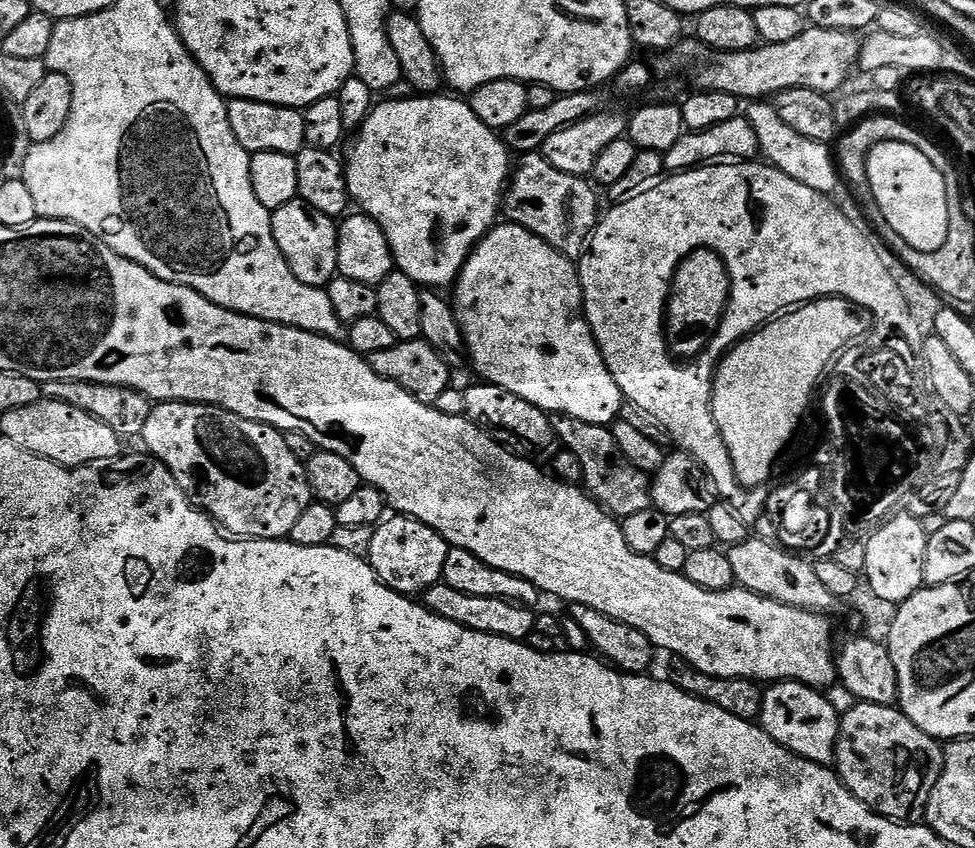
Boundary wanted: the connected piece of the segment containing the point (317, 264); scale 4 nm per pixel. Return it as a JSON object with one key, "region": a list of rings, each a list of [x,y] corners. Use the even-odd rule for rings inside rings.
{"region":[[[297,198],[272,213],[272,229],[286,262],[292,267],[298,279],[306,286],[327,289],[328,283],[336,279],[340,270],[338,264],[340,229],[337,221],[322,214],[322,210],[314,210],[314,206],[305,204],[303,200]]]}

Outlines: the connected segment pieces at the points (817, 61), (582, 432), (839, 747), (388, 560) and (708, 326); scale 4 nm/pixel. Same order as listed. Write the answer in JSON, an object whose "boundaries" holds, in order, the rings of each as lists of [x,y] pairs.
{"boundaries":[[[[810,26],[805,32],[798,34],[798,38],[793,38],[790,42],[761,43],[745,52],[713,52],[701,40],[685,38],[673,48],[655,57],[654,72],[657,77],[689,76],[696,83],[697,89],[734,94],[744,102],[760,102],[765,98],[775,98],[782,90],[794,90],[795,88],[809,88],[825,94],[839,93],[845,87],[843,84],[847,82],[852,68],[854,72],[859,65],[861,55],[862,40],[857,33]]],[[[557,415],[552,421],[556,437],[567,451],[573,452],[582,462],[583,487],[600,503],[604,511],[617,518],[642,514],[642,510],[653,507],[652,480],[649,473],[638,470],[624,456],[623,450],[613,438],[611,431],[603,424],[582,422],[578,418]]],[[[858,702],[854,710],[843,713],[840,718],[840,737],[836,743],[835,771],[845,786],[873,812],[902,824],[925,819],[936,784],[944,772],[944,748],[927,736],[905,712],[890,704],[865,704]]],[[[396,514],[376,528],[370,563],[376,577],[387,588],[405,594],[420,594],[425,588],[443,581],[449,551],[448,541],[442,539],[433,528],[421,520],[415,520],[413,516]]],[[[700,248],[692,252],[680,264],[673,280],[666,313],[666,335],[671,351],[677,357],[688,360],[699,357],[707,349],[709,338],[719,331],[727,315],[726,308],[732,288],[730,276],[731,271],[724,260],[711,248]]]]}

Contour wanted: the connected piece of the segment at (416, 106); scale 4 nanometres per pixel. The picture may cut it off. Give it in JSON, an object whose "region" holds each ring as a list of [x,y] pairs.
{"region":[[[418,94],[411,100],[392,100],[388,98],[384,100],[385,104],[377,103],[373,107],[372,113],[365,118],[364,123],[360,125],[355,133],[355,136],[357,135],[356,141],[353,142],[348,156],[346,155],[348,189],[353,201],[357,205],[360,203],[359,211],[363,215],[369,216],[371,220],[376,220],[378,226],[382,226],[382,230],[392,247],[392,257],[396,259],[396,268],[405,272],[415,284],[419,284],[428,290],[444,290],[447,284],[450,284],[450,286],[455,285],[460,279],[465,264],[471,259],[472,252],[475,251],[480,240],[488,232],[491,232],[501,219],[506,189],[514,171],[514,156],[507,143],[501,137],[499,140],[496,137],[499,135],[482,123],[478,118],[478,114],[474,114],[471,103],[464,101],[463,104],[462,101],[455,100],[455,98],[460,99],[455,95],[452,95],[453,97],[444,95]]]}

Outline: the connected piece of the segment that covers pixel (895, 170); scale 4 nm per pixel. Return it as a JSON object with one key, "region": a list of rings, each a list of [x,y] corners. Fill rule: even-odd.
{"region":[[[884,141],[868,154],[870,187],[882,206],[887,221],[899,237],[917,252],[936,252],[948,243],[952,225],[952,206],[948,202],[948,184],[931,159],[914,145]]]}

